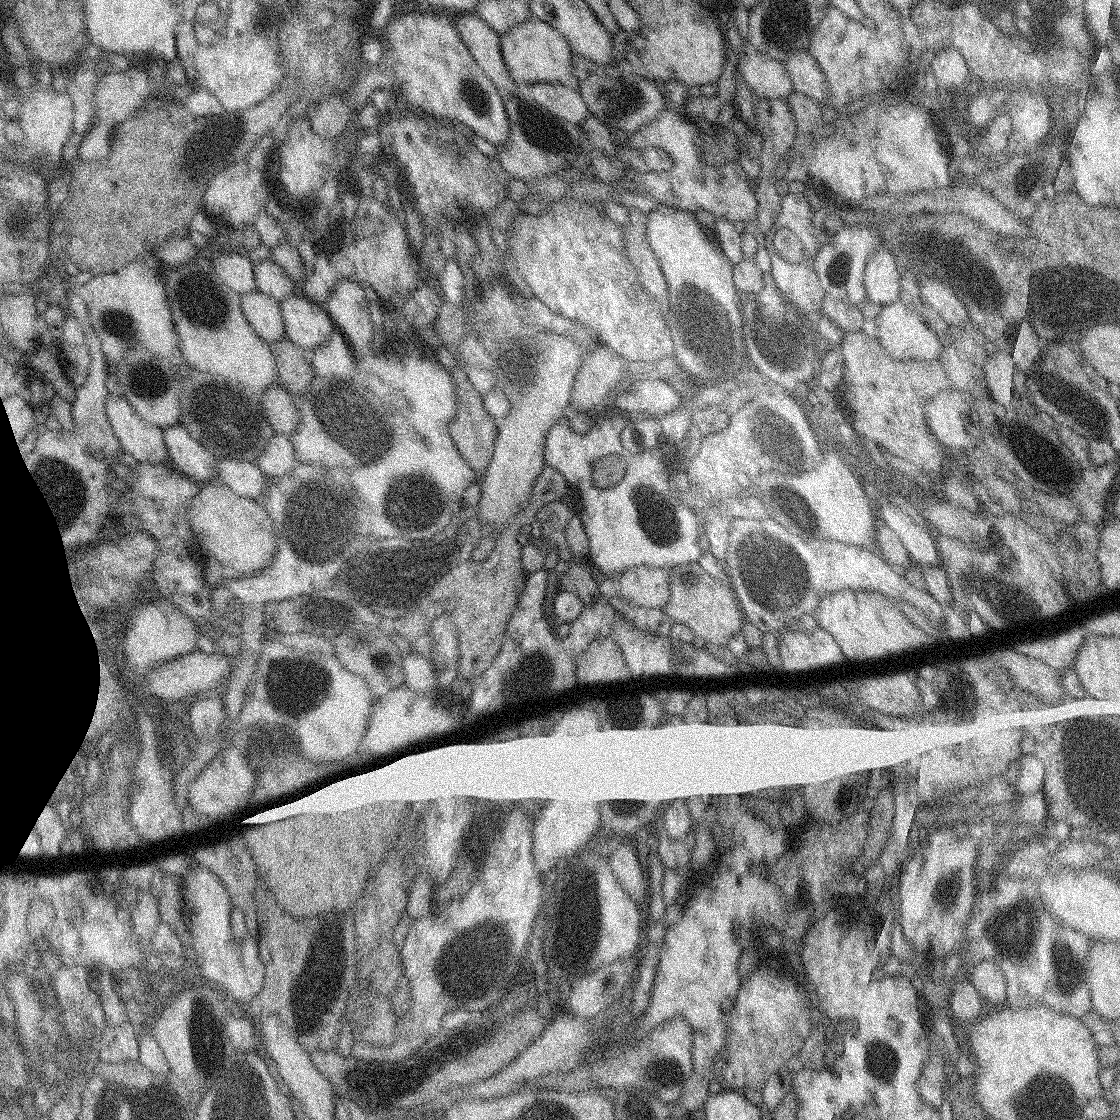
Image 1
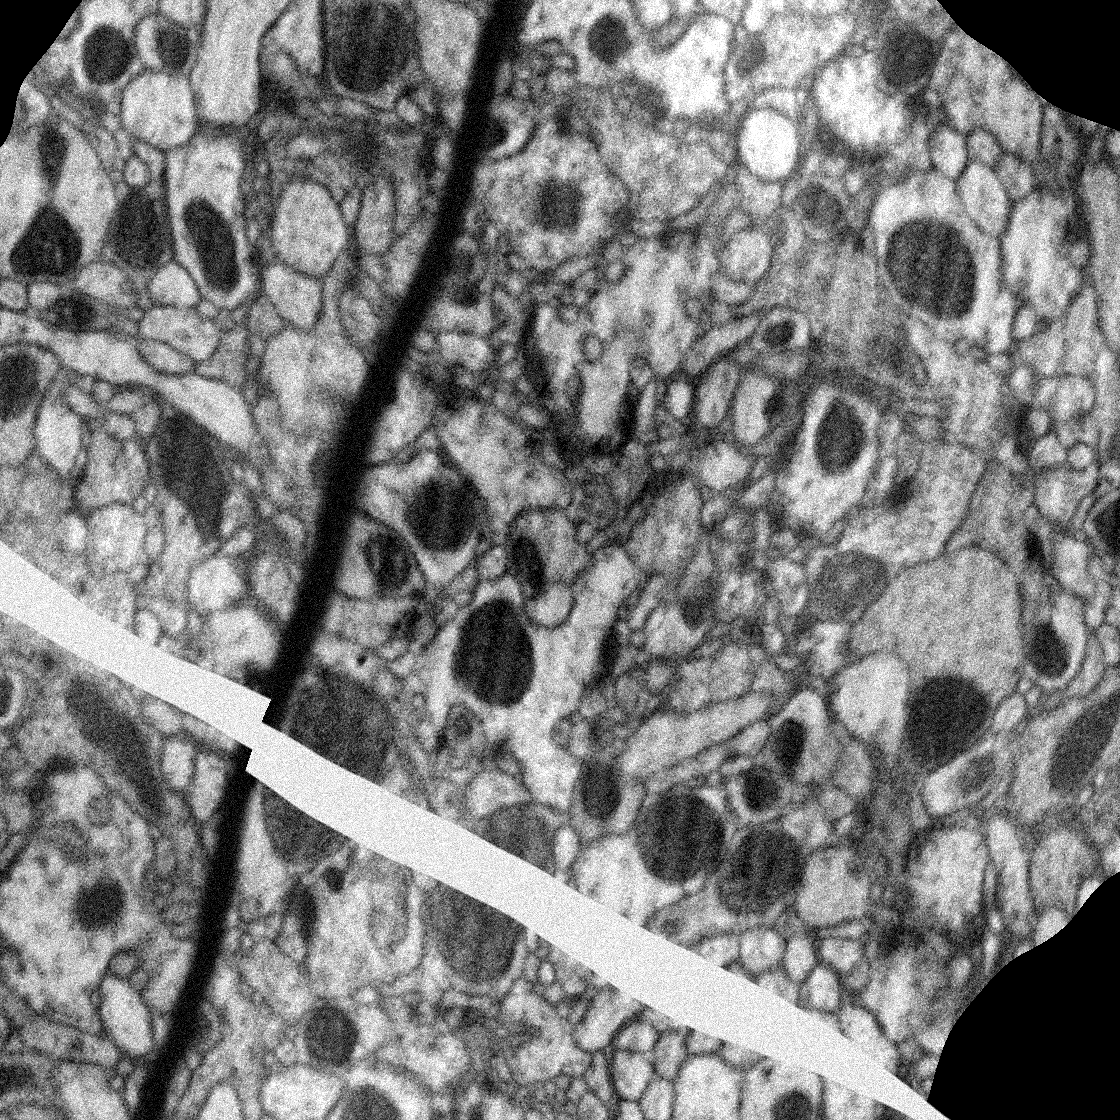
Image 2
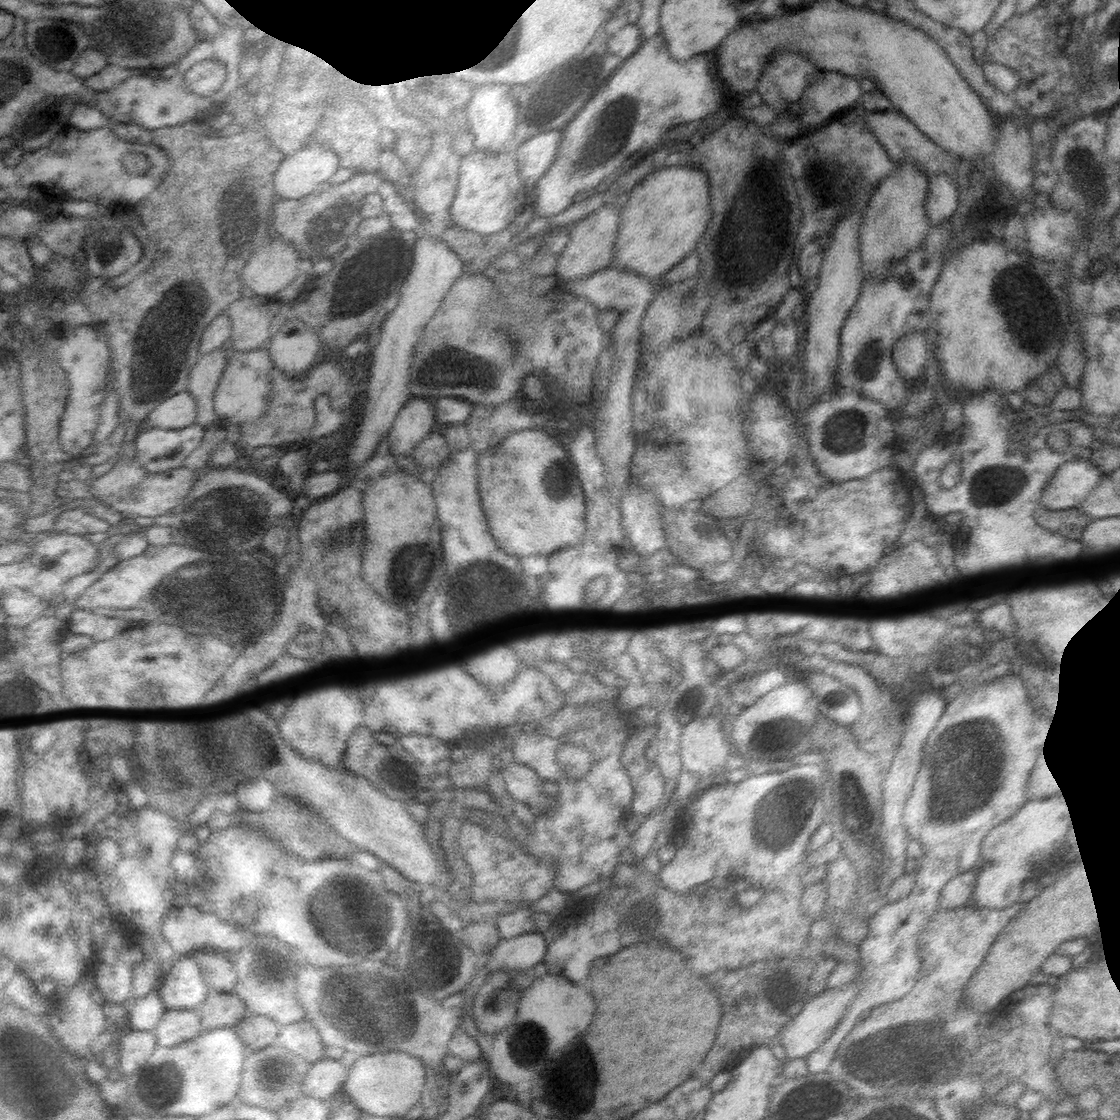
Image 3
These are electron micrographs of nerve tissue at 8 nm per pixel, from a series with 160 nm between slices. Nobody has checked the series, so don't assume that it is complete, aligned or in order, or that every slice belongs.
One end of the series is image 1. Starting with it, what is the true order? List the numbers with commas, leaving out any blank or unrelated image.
1, 3, 2

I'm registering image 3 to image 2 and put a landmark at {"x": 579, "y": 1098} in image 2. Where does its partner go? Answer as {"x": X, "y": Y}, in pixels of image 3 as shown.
{"x": 128, "y": 951}

